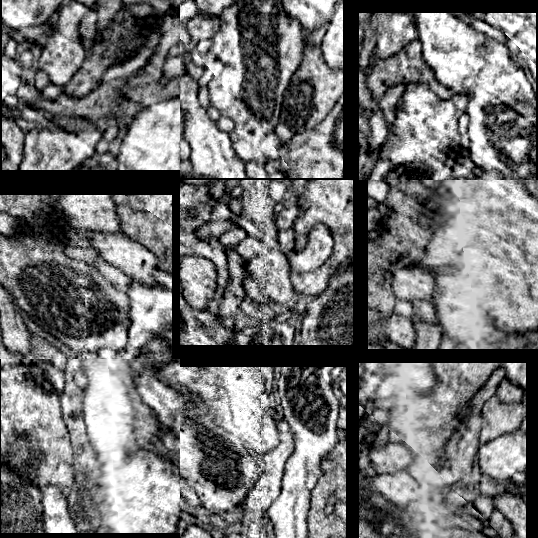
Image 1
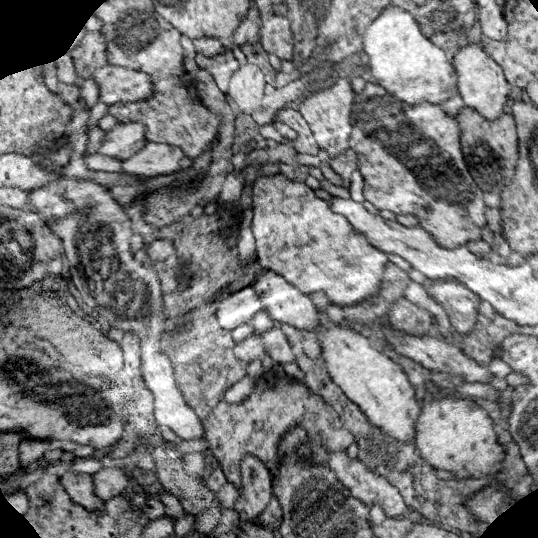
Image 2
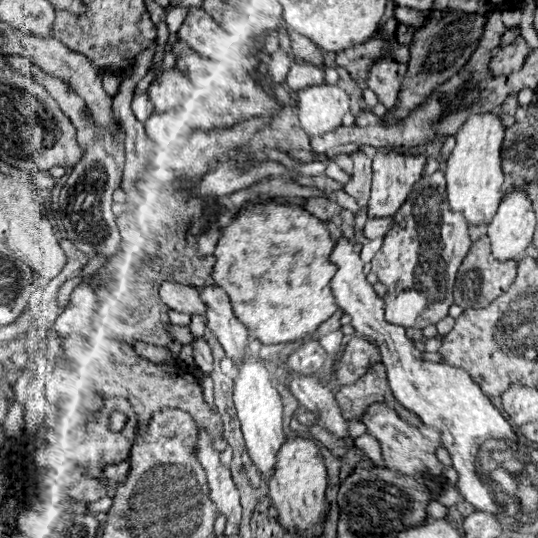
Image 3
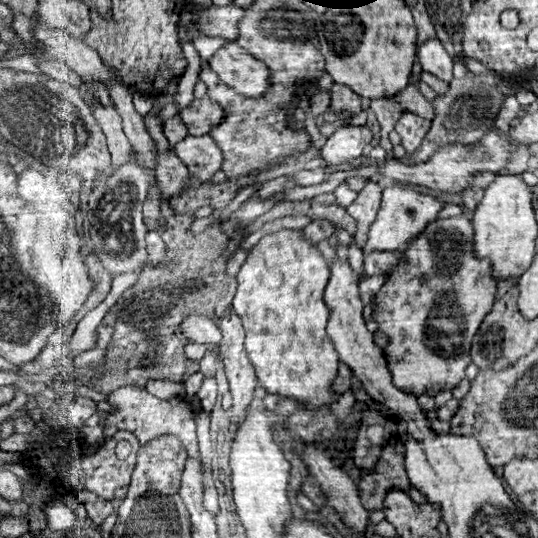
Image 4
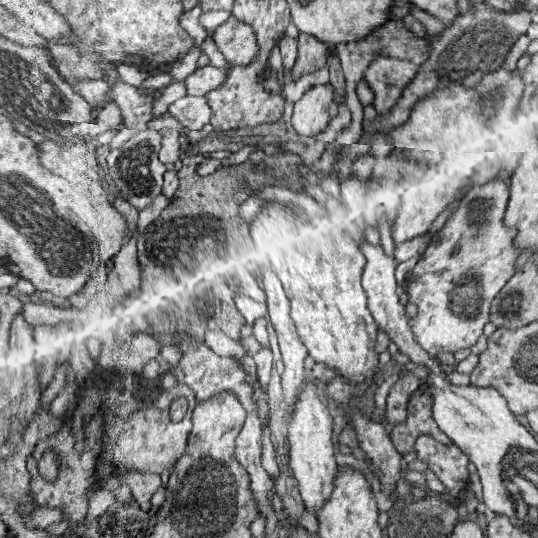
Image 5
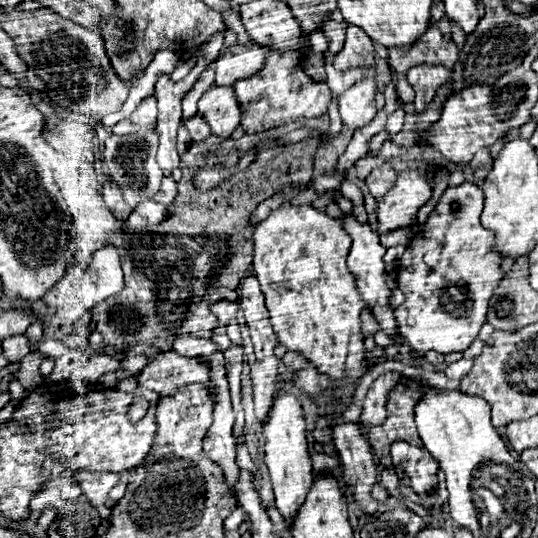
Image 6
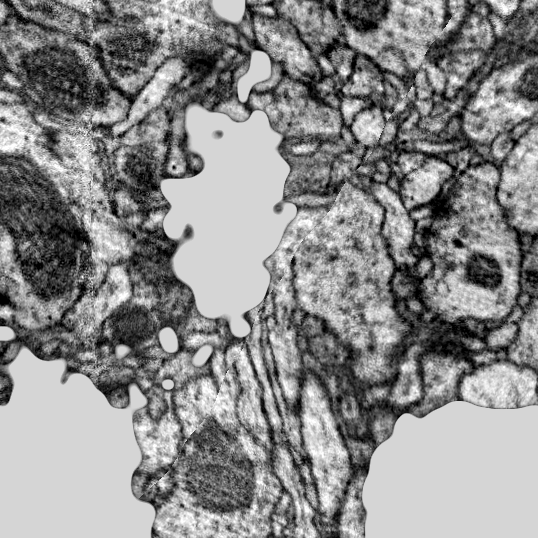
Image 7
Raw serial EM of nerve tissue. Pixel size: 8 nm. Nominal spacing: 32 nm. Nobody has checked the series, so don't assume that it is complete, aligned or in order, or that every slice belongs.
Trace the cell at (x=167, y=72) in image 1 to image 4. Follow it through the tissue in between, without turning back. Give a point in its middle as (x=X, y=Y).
(x=533, y=127)

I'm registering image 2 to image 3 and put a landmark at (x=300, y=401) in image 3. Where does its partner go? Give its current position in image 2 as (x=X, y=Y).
(x=428, y=366)

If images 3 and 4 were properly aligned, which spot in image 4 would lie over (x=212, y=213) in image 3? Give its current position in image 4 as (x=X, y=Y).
(x=237, y=240)

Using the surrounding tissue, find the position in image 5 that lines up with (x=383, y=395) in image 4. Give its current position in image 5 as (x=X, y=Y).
(x=412, y=354)

